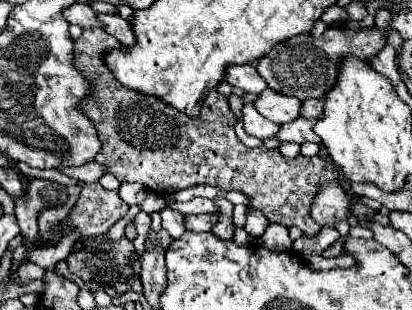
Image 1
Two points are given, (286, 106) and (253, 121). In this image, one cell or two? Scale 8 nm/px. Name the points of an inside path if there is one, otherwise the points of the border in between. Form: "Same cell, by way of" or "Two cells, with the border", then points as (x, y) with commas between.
Two cells, with the border (253, 103), (260, 115), (277, 123), (279, 126)

